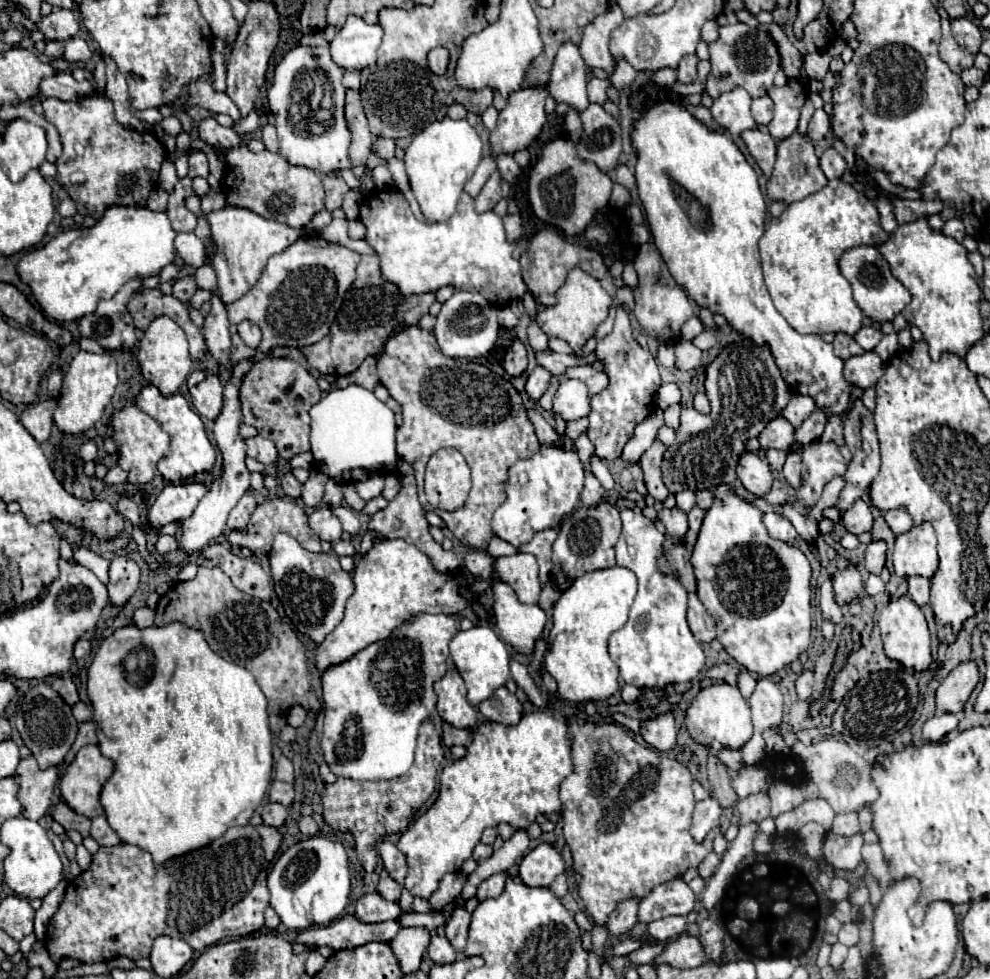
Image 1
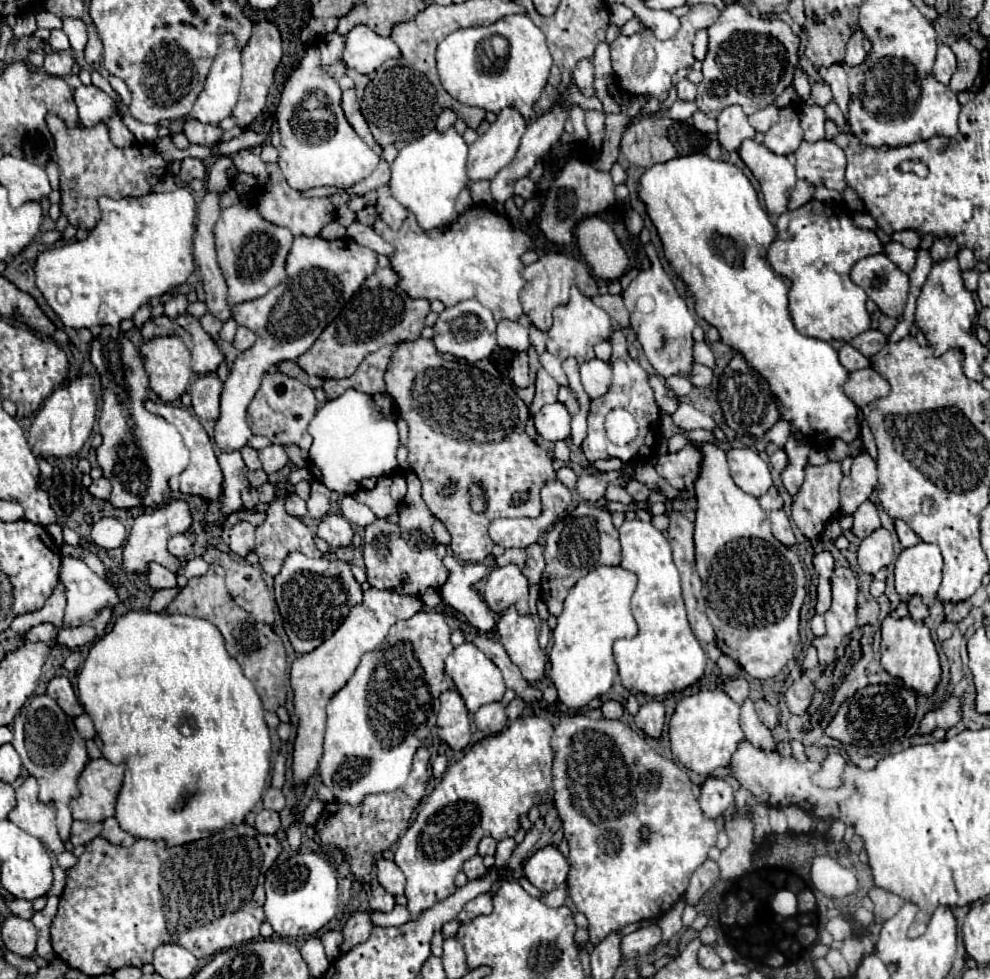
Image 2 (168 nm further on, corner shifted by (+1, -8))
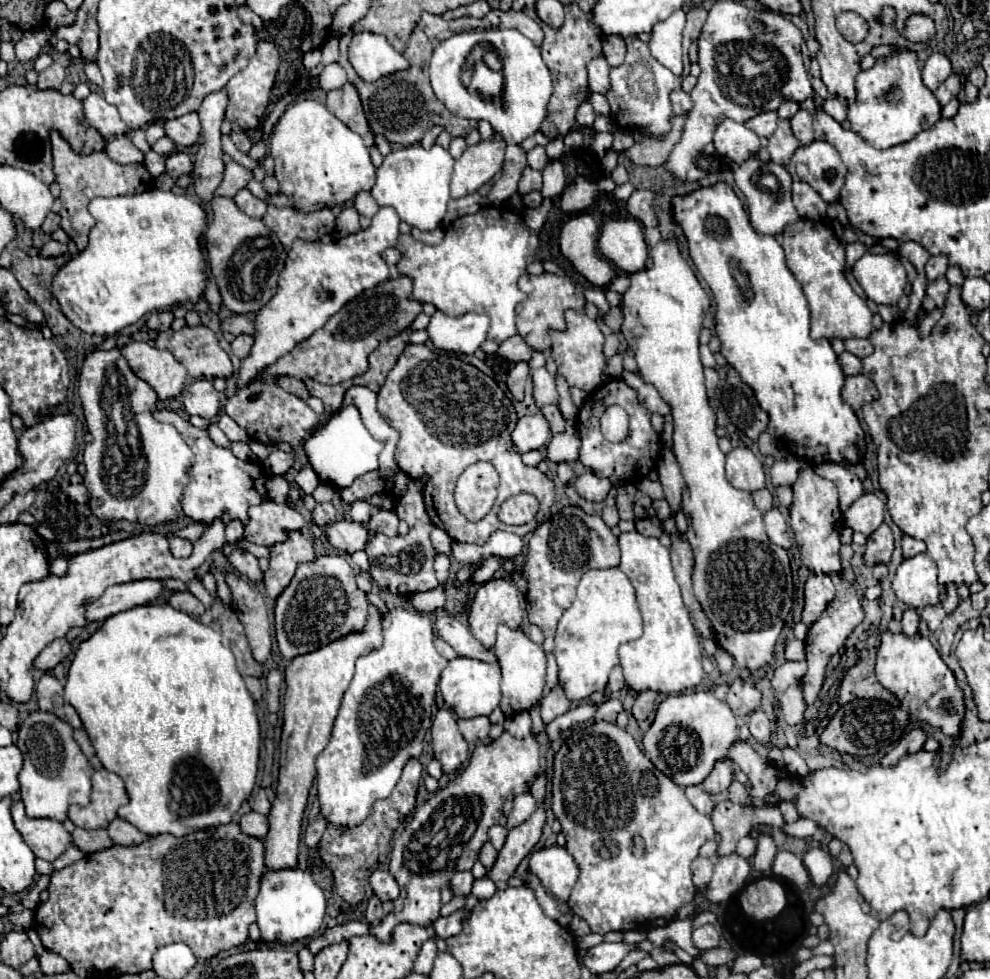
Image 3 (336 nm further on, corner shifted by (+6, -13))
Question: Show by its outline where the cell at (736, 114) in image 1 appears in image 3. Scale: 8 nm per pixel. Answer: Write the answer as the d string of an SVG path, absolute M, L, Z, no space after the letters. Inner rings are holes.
M724 120L716 128L714 146L716 146L718 154L722 154L722 156L740 164L750 154L760 150L760 140L744 124L738 124L734 120Z

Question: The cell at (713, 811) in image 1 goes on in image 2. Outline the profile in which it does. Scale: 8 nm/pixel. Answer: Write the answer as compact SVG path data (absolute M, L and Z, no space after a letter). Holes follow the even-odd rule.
M707 777L707 781L701 785L699 803L707 817L721 817L735 807L733 787L721 777Z

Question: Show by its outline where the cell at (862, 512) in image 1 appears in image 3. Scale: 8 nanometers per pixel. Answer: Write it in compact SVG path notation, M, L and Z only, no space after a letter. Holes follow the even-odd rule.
M862 494L846 512L844 524L854 532L870 536L884 520L884 502L876 494Z

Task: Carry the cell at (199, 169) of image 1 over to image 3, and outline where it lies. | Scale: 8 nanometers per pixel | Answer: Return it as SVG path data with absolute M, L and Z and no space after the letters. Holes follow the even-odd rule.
M172 152L166 158L166 174L172 180L178 180L184 174L192 174L192 162L184 152Z

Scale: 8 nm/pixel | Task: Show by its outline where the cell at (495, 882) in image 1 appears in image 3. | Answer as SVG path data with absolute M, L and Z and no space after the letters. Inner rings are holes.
M458 910L454 914L450 914L448 918L438 918L432 926L434 926L434 932L436 936L440 938L450 938L450 936L456 936L458 932L462 932L462 922L466 922L470 918L470 910Z

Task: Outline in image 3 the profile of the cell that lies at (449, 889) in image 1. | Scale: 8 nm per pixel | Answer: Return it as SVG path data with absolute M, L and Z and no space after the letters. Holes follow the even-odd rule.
M492 826L488 834L490 834L490 842L492 842L492 846L494 846L496 850L500 850L500 848L504 846L504 842L506 842L508 830L506 830L504 826Z

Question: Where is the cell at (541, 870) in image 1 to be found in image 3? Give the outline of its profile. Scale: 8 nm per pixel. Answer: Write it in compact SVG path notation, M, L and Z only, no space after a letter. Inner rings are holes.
M562 846L542 848L530 856L528 870L538 876L546 892L554 894L560 902L566 902L570 890L578 878L578 866Z

